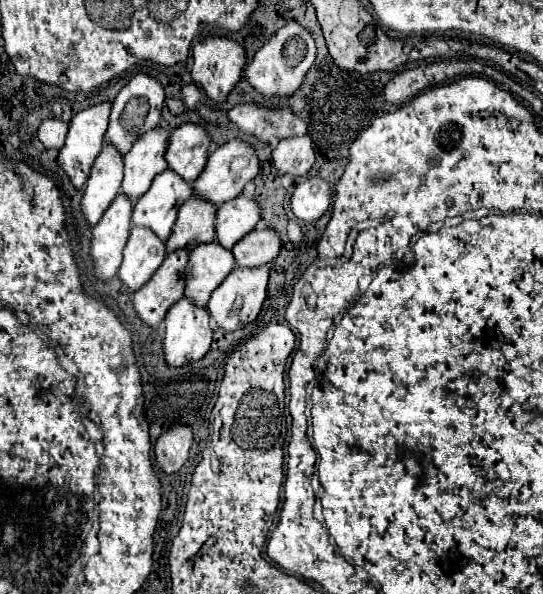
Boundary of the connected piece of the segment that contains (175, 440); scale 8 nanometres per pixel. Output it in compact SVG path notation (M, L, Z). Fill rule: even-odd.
M173 426L157 438L155 460L165 474L173 474L185 464L189 456L191 440L193 440L193 432L189 426Z

